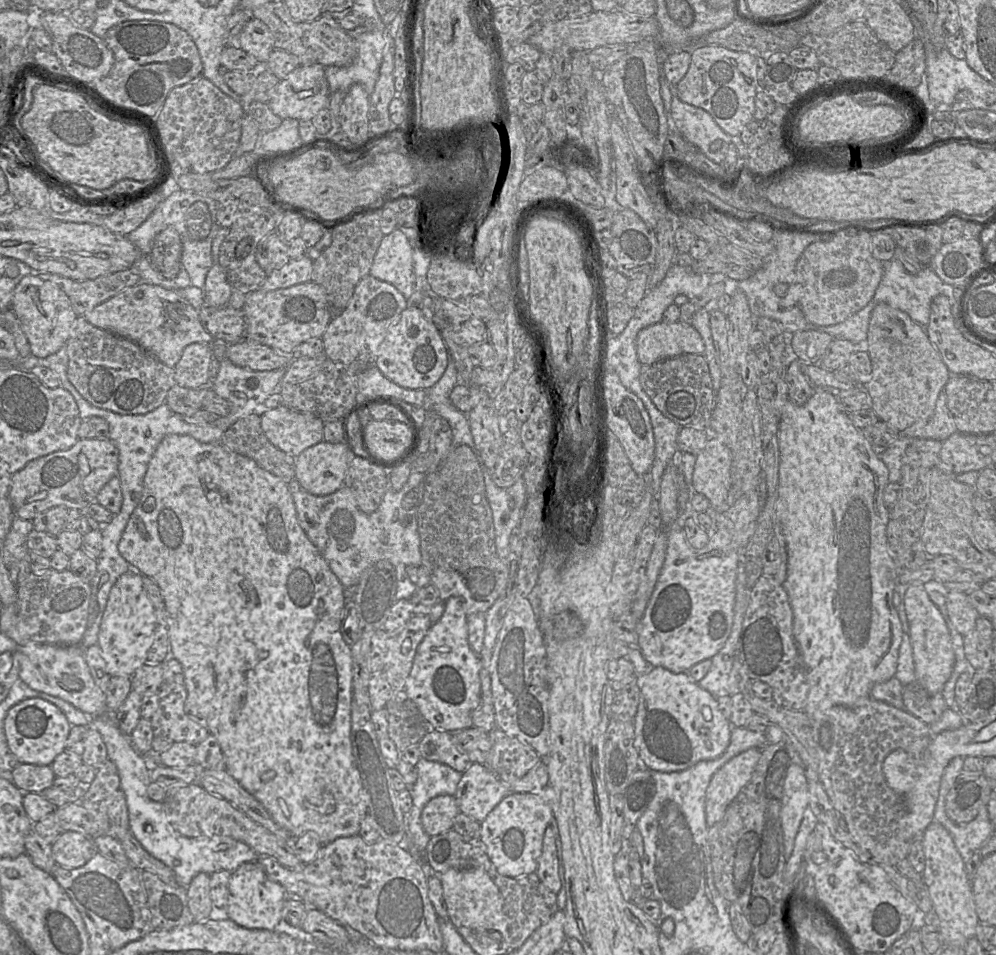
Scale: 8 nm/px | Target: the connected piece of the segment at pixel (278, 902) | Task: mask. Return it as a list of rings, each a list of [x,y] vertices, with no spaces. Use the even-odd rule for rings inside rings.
[[[257,861],[241,864],[231,872],[227,904],[221,913],[246,929],[275,930],[282,921],[282,908],[288,894],[277,882],[270,880]]]

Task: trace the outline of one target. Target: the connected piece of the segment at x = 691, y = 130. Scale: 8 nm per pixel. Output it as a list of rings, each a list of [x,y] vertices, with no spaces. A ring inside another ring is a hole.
[[[670,84],[670,92],[672,94],[671,117],[673,130],[678,131],[688,142],[698,147],[709,160],[716,164],[723,162],[728,144],[733,143],[738,153],[737,166],[746,164],[747,148],[739,136],[732,136],[724,132],[707,111],[683,102],[677,95],[676,85]],[[716,140],[722,140],[724,143],[718,151],[713,152],[710,145]]]

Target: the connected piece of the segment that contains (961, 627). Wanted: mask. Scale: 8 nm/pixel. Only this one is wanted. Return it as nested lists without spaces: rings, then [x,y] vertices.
[[[949,591],[946,595],[948,616],[961,635],[965,636],[975,626],[980,616],[965,592]]]

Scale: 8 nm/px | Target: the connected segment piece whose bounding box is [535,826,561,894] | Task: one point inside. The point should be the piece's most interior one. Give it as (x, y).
(547, 870)

